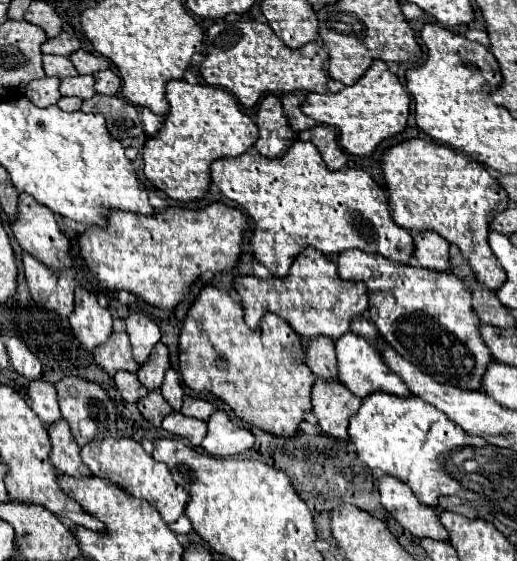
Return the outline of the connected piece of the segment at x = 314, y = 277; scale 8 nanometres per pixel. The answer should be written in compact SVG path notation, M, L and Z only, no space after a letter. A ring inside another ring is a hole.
M317 249L303 251L293 267L291 275L285 279L259 279L259 277L237 277L235 289L241 295L245 309L245 321L251 329L259 329L263 313L275 313L283 317L295 333L305 339L313 337L335 337L351 331L351 321L355 315L363 315L369 307L367 287L363 281L345 281L337 273L337 265L331 257L319 253Z

